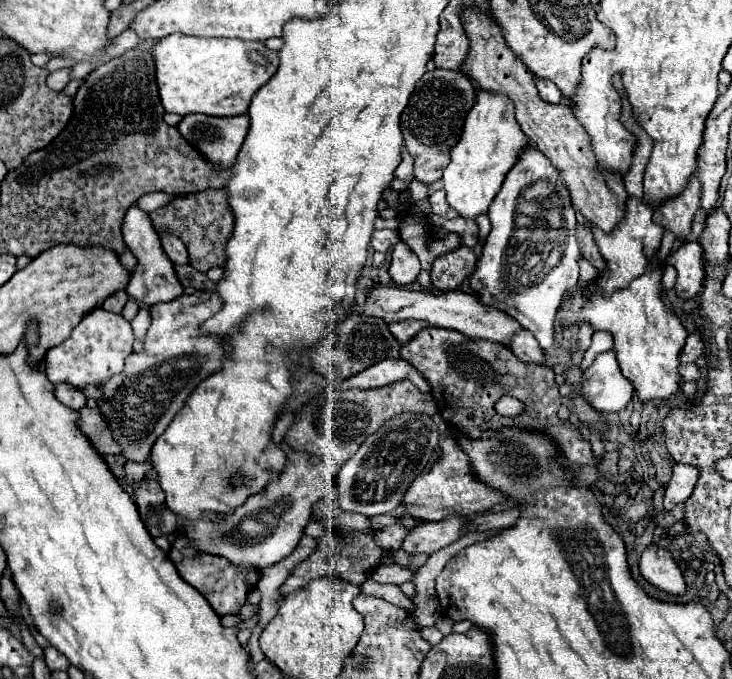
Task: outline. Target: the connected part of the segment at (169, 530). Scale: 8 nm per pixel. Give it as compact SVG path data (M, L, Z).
M148 479L134 489L134 501L138 505L140 519L144 521L152 537L172 535L178 527L178 515L164 503L164 491L156 479Z

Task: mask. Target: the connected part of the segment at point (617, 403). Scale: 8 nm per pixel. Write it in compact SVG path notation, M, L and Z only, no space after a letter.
M606 351L606 353L596 355L594 363L582 375L582 391L584 391L582 397L598 413L616 413L630 403L630 381L624 379L624 375L616 363L614 351Z

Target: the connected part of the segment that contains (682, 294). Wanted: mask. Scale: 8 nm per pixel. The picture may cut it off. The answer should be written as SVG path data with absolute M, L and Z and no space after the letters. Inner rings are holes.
M688 241L680 245L678 251L670 253L668 263L676 267L678 277L676 277L676 297L682 301L692 301L700 289L702 289L702 279L704 279L704 251L698 241Z

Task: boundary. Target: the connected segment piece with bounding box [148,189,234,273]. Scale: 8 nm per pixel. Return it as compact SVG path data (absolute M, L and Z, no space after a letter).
M206 189L200 193L176 195L168 201L168 205L148 213L150 219L164 219L162 229L182 239L190 253L190 265L196 271L206 273L212 267L222 267L226 261L226 243L234 229L232 209L228 205L226 189Z

